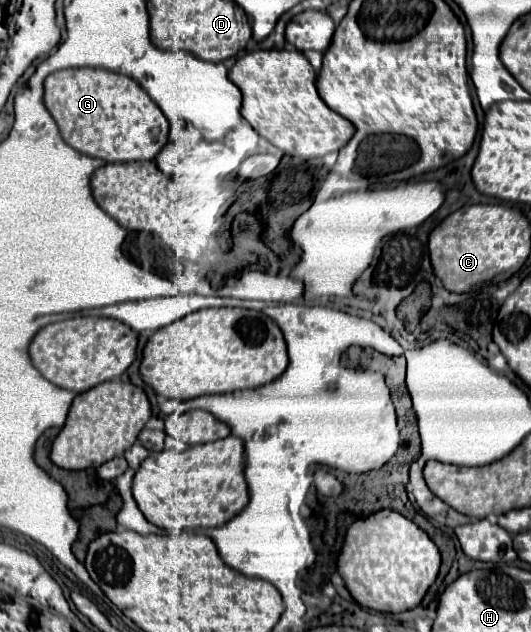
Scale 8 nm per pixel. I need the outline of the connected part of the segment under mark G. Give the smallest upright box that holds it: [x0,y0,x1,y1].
[45,68,169,162]

